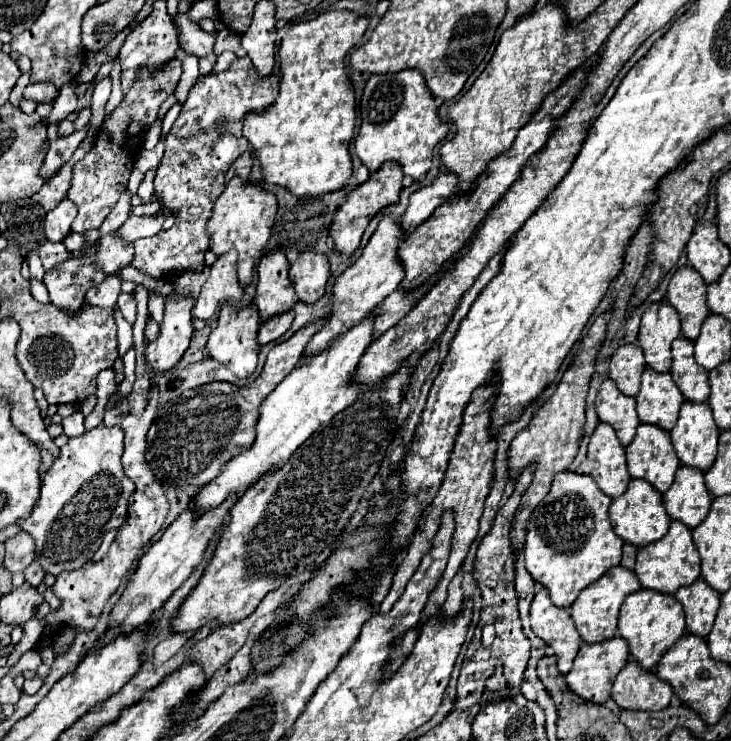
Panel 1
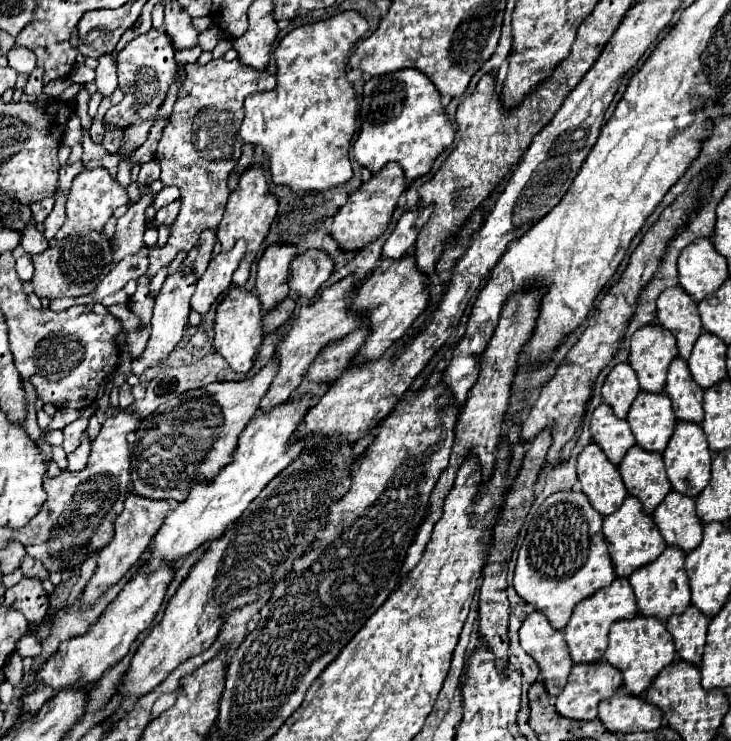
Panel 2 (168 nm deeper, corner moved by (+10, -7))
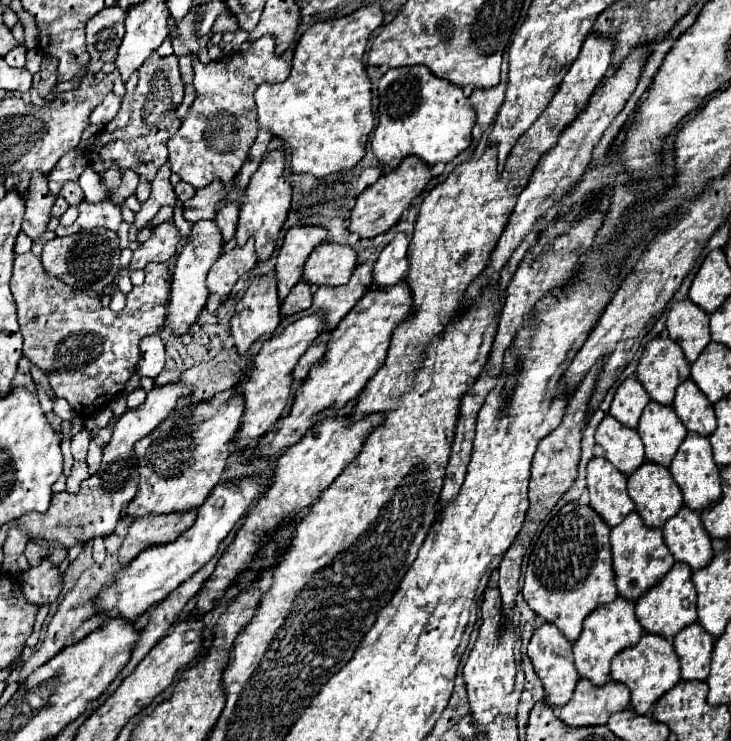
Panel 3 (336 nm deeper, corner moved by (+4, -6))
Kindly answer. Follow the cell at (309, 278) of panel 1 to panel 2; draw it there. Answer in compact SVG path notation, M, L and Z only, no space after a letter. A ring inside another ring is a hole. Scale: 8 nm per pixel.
M308 249L296 255L290 263L290 289L304 299L314 299L322 283L330 277L334 269L332 257L324 251Z

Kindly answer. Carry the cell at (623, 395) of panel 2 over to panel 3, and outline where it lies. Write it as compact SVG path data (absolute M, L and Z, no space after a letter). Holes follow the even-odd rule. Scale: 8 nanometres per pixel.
M630 376L616 390L610 414L624 426L636 428L642 416L642 410L646 408L648 402L650 402L650 396L646 394L646 390L642 390L642 384L634 376Z

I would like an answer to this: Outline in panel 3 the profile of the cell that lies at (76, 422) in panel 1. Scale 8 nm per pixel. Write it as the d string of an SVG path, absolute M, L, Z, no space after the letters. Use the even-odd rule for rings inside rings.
M84 428L84 430L80 430L80 432L72 438L72 456L74 456L74 460L86 462L88 444L90 444L90 432Z

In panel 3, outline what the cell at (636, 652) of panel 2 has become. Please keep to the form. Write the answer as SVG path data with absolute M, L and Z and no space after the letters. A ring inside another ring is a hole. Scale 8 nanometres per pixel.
M644 634L636 646L622 650L612 660L610 678L614 682L626 684L632 694L632 702L630 702L632 708L638 714L646 714L662 694L666 694L670 688L674 688L680 682L678 656L674 654L674 648L666 638L656 634Z

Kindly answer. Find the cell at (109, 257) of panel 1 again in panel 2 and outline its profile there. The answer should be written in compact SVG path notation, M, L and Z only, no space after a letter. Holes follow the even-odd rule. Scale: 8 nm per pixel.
M144 195L138 203L130 205L126 215L118 217L116 221L116 231L110 237L110 247L112 247L112 261L118 263L120 259L124 259L126 255L134 255L136 251L140 251L144 247L144 209L150 207L152 203L152 195Z

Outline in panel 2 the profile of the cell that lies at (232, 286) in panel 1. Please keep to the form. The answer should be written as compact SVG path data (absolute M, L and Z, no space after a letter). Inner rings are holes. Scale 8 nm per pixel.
M238 241L232 251L216 255L206 273L196 281L196 291L192 295L192 309L198 311L200 315L206 315L210 305L224 293L228 291L232 283L232 273L236 271L240 259L244 255L244 241Z

